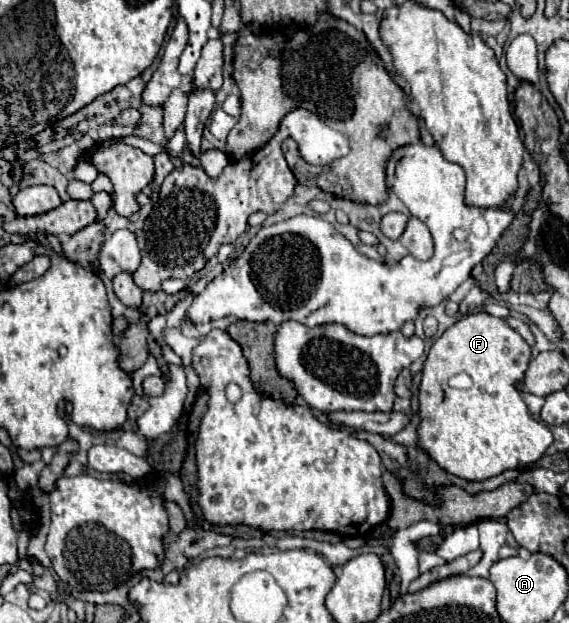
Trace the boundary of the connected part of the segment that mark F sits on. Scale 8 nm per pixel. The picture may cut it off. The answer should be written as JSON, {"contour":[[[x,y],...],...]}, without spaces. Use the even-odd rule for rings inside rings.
{"contour":[[[479,312],[479,314],[469,314],[459,322],[455,322],[431,346],[421,370],[423,372],[419,384],[421,422],[417,426],[417,436],[419,436],[417,446],[425,450],[431,456],[431,460],[435,460],[445,472],[469,482],[483,482],[505,470],[517,470],[523,468],[523,464],[531,464],[531,460],[539,460],[551,446],[553,434],[543,422],[535,420],[527,412],[521,392],[517,390],[517,384],[523,380],[529,362],[531,362],[529,344],[515,330],[511,330],[501,318],[489,316],[487,312]],[[459,372],[467,372],[473,378],[473,386],[469,390],[457,390],[447,386],[447,378]]]}

